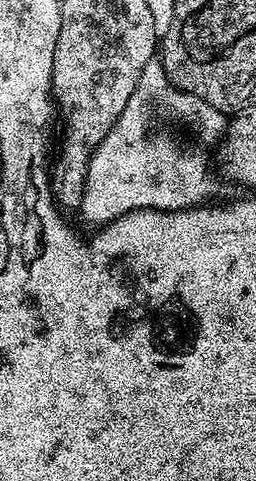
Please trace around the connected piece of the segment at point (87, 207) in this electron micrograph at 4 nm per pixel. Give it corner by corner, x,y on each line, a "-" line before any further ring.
151,59
149,64
142,69
141,79
137,88
129,98
125,111
117,120
117,124
105,136
101,144
91,153
90,162
87,165
86,188
79,205
84,218
93,223
93,226
104,226
108,222
114,222
120,216
135,210
187,210
189,207
204,205
215,192
215,182
205,173
205,164
187,164
188,153
183,156
175,156
175,164
163,164
167,166
175,178
153,178
151,180
151,164
115,164
127,148
135,148
137,138
148,135
150,123
145,118
153,118
155,105
158,103
169,106
172,112
179,118
191,122
196,130
203,136
211,136
215,144
222,141
226,133
228,123
227,116
217,108
213,108
207,101
199,96
177,90
168,80
160,59

